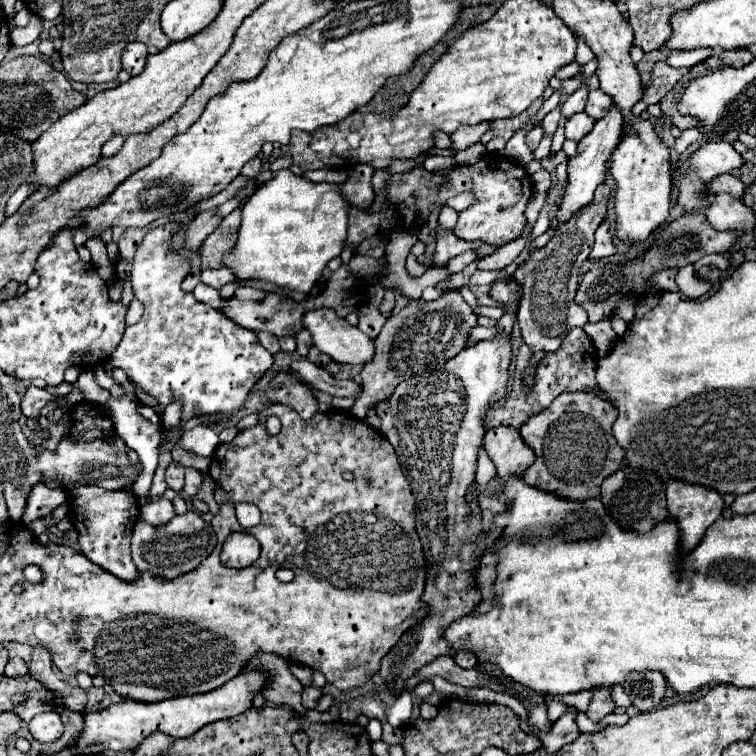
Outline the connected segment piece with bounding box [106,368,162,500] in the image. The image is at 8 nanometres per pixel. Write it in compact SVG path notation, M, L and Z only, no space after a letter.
M114 368L112 378L118 380L118 382L124 386L124 390L126 390L126 396L124 396L124 398L110 398L110 400L106 402L106 406L108 406L108 410L110 410L110 416L112 416L112 422L114 422L114 430L116 430L116 434L124 440L124 444L138 454L140 462L144 464L144 472L142 472L140 478L136 480L132 492L134 492L138 498L148 498L148 500L150 500L150 484L152 484L154 470L156 470L156 466L158 466L158 444L160 444L160 438L162 438L162 424L160 424L158 414L156 414L152 408L148 408L148 406L144 406L144 404L138 402L136 394L134 394L134 386L126 380L124 370Z

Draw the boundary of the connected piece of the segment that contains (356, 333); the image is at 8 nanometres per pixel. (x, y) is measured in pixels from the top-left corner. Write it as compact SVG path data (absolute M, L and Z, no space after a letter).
M334 310L306 312L304 326L312 332L314 346L340 364L366 364L374 356L374 340L339 318Z

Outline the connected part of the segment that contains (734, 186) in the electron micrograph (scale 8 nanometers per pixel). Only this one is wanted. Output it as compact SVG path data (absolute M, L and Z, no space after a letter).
M720 174L720 176L716 176L714 180L708 182L706 190L714 192L714 194L728 192L728 194L734 194L734 196L742 198L742 194L746 192L746 186L736 176L732 176L732 174Z

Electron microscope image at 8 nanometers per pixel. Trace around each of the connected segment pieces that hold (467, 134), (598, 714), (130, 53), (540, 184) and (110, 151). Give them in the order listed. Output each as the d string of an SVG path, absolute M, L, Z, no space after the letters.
M480 122L476 126L464 126L464 128L458 128L456 132L452 132L452 150L460 152L460 150L466 150L468 146L480 142L480 136L490 130L490 122Z
M594 688L592 690L592 702L590 702L590 710L588 710L588 718L598 722L602 720L606 714L612 714L616 708L614 700L612 700L612 688Z
M142 42L128 44L126 50L124 50L124 54L122 54L124 70L130 72L132 76L138 76L144 70L144 66L146 66L146 58L148 58L146 44L142 44Z
M538 170L532 176L532 180L534 180L534 190L536 192L548 192L550 186L552 186L552 178L550 178L550 174L546 170Z
M114 136L112 140L108 140L108 142L104 144L104 148L102 148L102 156L116 156L116 152L120 152L122 144L124 144L124 138Z

